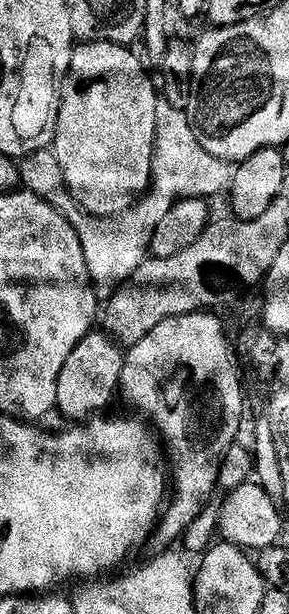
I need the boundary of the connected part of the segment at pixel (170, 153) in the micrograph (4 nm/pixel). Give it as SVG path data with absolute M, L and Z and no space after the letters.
M162 99L157 103L151 187L131 208L117 217L92 217L77 208L74 197L67 192L61 163L57 163L57 155L50 148L22 158L18 167L22 188L28 193L44 197L52 207L61 211L61 215L65 215L65 219L71 221L85 251L85 261L89 267L91 283L95 286L95 294L101 299L114 295L116 289L129 279L129 275L133 275L133 271L137 271L137 267L148 260L153 231L157 231L157 223L161 223L161 219L173 211L177 202L190 197L212 199L218 193L226 194L230 190L233 176L232 166L228 162L209 155L209 151L201 147L192 118L184 110L173 107Z

